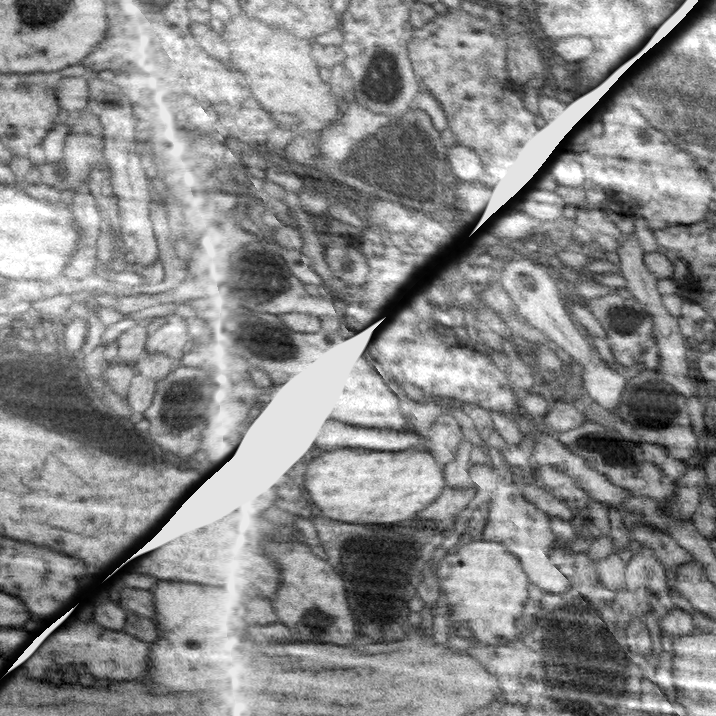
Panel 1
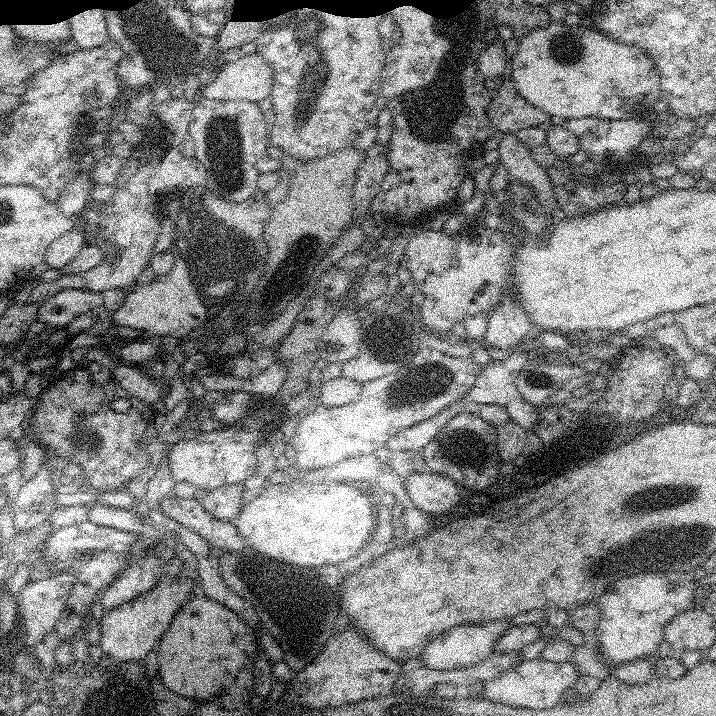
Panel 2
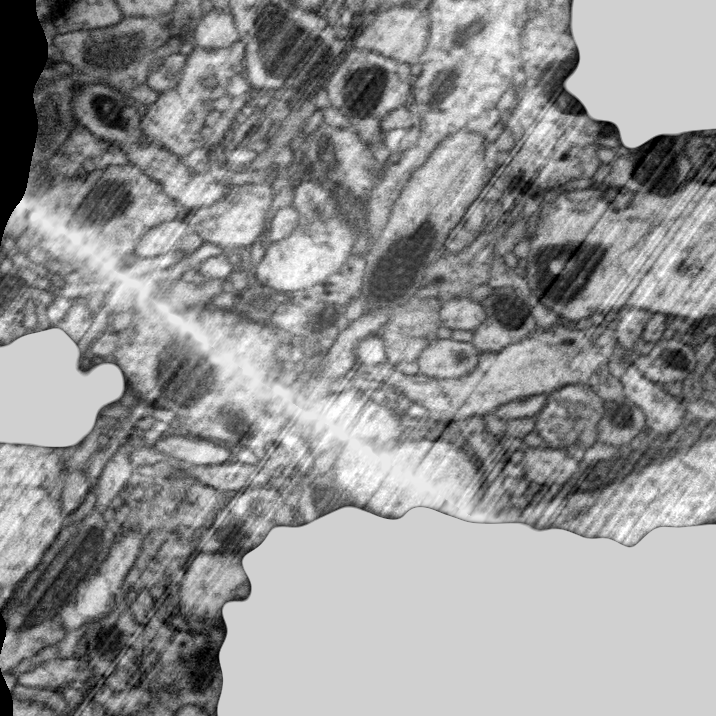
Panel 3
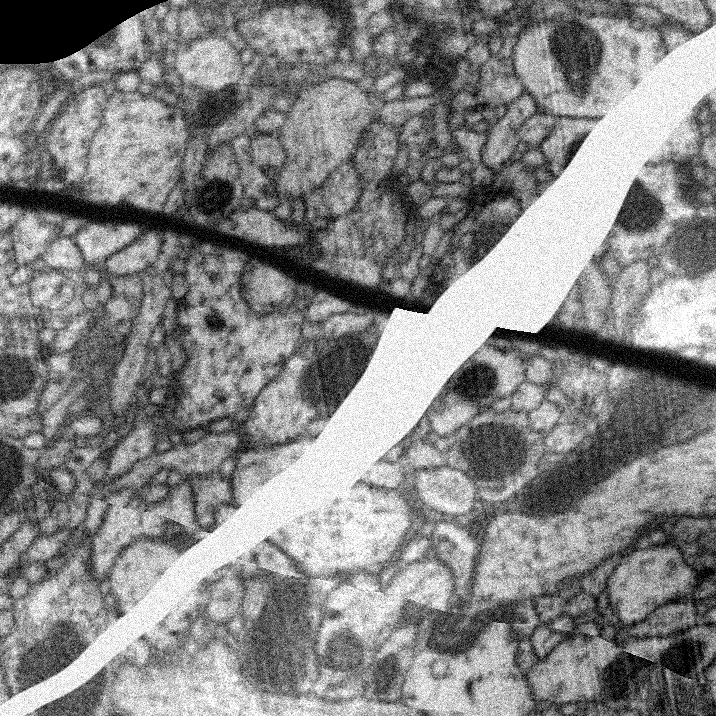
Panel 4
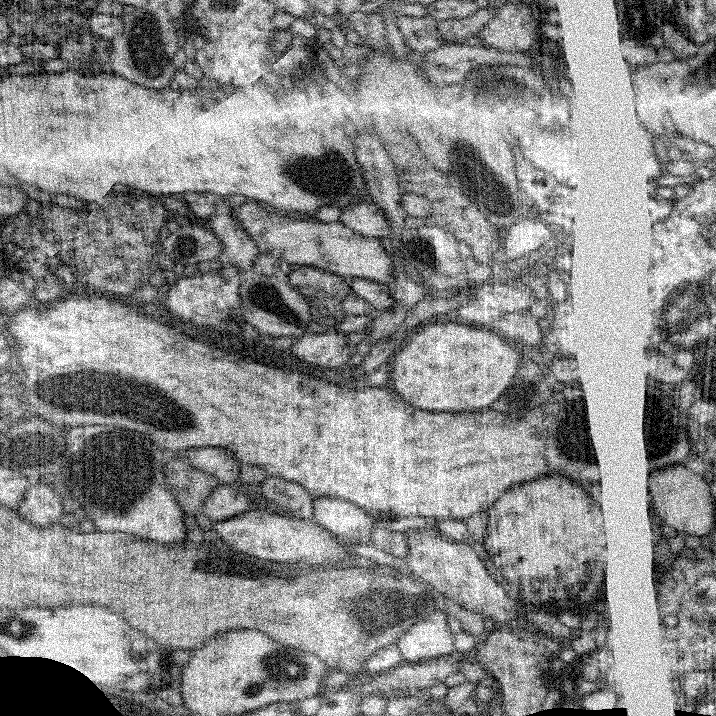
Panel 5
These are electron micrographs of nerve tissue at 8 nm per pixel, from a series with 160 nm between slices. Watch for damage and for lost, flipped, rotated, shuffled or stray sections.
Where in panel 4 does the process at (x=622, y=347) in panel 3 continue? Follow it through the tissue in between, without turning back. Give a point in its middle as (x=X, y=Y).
(x=499, y=145)

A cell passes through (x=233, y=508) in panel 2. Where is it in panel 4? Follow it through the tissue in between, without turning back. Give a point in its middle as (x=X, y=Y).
(x=208, y=492)

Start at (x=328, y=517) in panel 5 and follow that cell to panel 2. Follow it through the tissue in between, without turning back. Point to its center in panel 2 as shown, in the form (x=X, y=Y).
(x=459, y=648)

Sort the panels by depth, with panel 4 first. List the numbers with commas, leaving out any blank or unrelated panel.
4, 1, 2, 3, 5

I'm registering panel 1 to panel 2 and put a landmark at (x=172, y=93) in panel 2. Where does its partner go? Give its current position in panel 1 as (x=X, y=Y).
(x=457, y=23)

